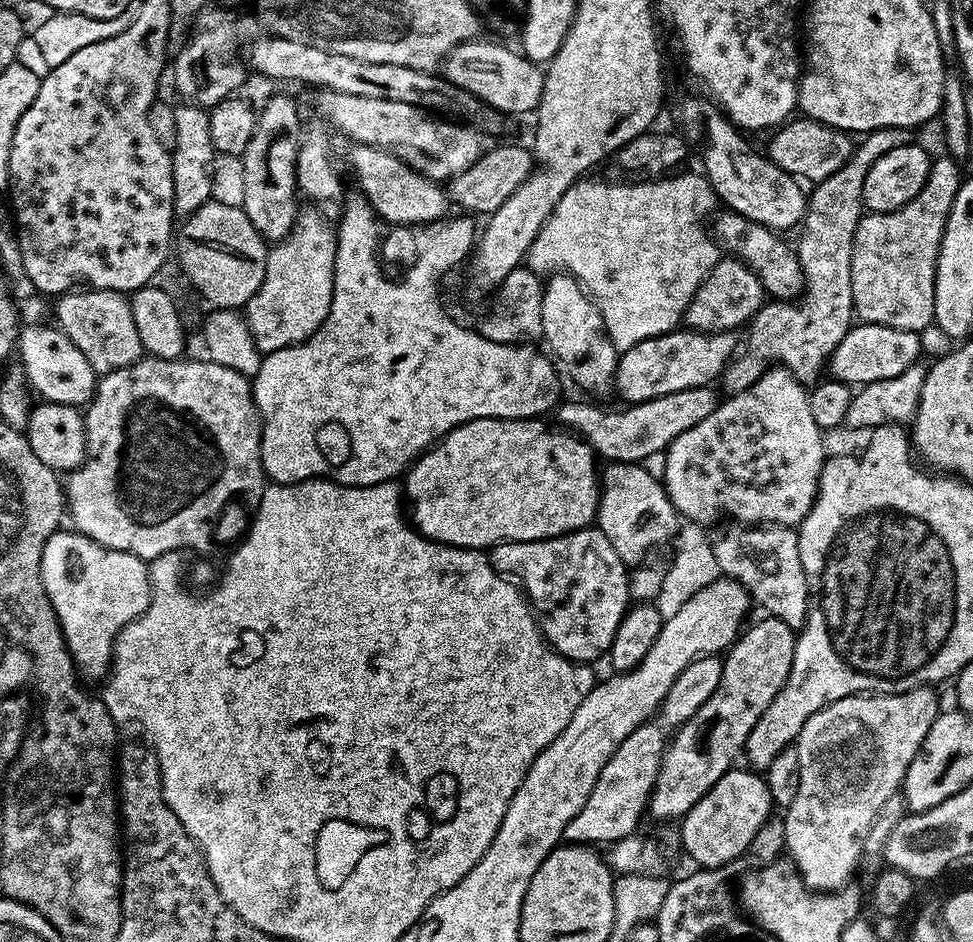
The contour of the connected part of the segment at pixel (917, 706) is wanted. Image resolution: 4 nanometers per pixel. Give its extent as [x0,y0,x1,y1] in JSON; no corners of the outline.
[783,686,938,894]

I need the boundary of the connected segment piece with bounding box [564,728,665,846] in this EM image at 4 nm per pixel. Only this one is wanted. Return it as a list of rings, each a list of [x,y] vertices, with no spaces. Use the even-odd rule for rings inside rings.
[[[639,728],[631,732],[614,750],[610,762],[602,766],[602,774],[598,774],[598,782],[594,782],[594,790],[590,790],[590,798],[586,798],[586,806],[564,828],[564,840],[572,846],[611,846],[616,841],[633,835],[643,818],[649,811],[652,798],[652,787],[656,785],[660,759],[665,751],[650,738],[649,729]]]

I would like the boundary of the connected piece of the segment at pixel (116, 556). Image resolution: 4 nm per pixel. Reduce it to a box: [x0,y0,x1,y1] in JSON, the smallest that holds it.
[40,530,152,677]

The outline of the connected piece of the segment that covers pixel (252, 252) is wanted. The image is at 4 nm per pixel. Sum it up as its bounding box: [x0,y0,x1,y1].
[174,198,269,310]

